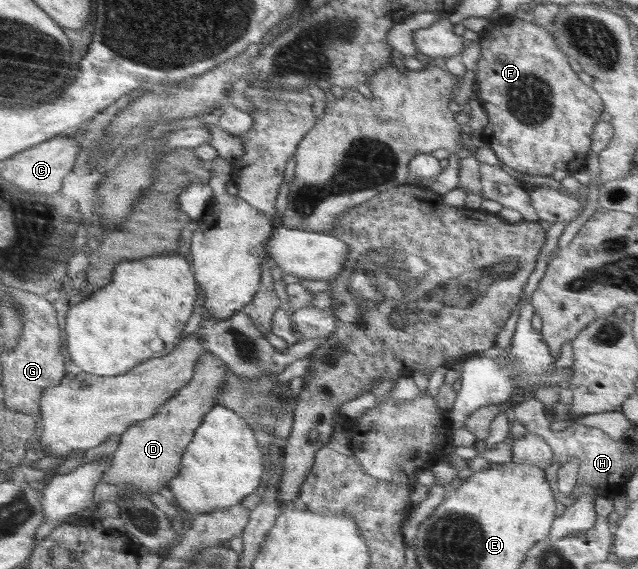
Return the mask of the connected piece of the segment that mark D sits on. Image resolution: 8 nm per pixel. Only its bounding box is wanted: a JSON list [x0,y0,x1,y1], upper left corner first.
[101,351,228,493]

